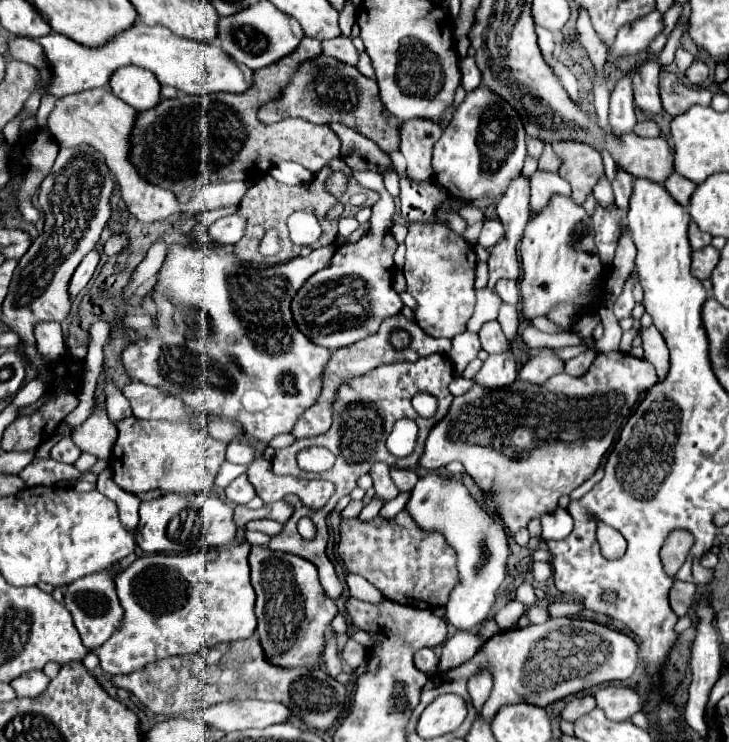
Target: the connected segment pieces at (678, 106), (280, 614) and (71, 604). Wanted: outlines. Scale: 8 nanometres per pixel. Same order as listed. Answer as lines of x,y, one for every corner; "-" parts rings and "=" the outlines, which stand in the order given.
663,70
659,74
661,86
659,86
659,94
661,94
661,102
663,102
663,110
671,116
679,116
685,114
691,106
701,104
701,106
709,106
713,94
707,88
695,88
695,86
687,86
679,74
667,72
=
265,546
251,548
249,566
251,584
257,592
257,636
267,662
289,668
321,668
319,664
323,658
329,624
337,614
337,606
331,598
327,598
327,594
323,594
317,580
317,568
301,556
271,552
=
97,572
97,574
91,574
87,578
79,578
73,584
69,584
67,590
65,590
63,602
73,616
75,628
79,630
83,644
89,650
107,642
111,638
111,634
117,630
119,618
123,618
123,608
119,606
119,598
115,594
113,578
107,572

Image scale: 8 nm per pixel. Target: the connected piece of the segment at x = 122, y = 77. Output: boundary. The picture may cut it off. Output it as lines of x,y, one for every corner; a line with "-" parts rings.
125,66
115,70
109,86
117,98
121,98
139,112
151,110
161,102
159,80
151,72
137,66

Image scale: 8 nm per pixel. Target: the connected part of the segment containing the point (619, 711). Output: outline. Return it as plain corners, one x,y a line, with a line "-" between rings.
607,686
597,694
597,708
605,712
605,716
613,722
629,720
633,714
641,710
641,696
627,686

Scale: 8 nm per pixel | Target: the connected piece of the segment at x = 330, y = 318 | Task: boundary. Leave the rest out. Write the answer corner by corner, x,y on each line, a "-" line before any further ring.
353,170
353,178
365,188
377,190
381,196
379,202
373,206
371,230
359,242
339,246
329,266
313,274
293,298
293,316
299,330
307,334
307,338
315,340
315,344
331,350
351,346
375,334
385,318
399,314
403,308
399,294
391,286
393,254
397,250
397,242
391,234
395,200
387,192
381,174
373,170

